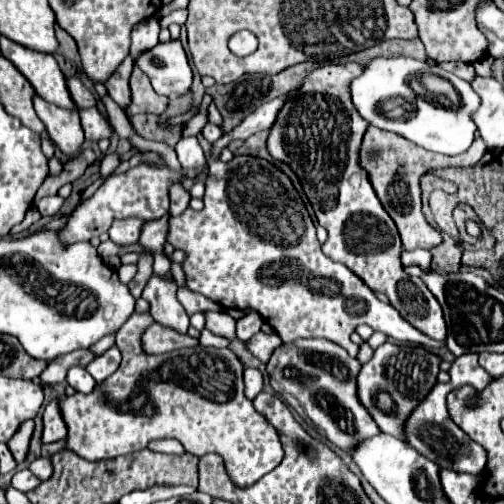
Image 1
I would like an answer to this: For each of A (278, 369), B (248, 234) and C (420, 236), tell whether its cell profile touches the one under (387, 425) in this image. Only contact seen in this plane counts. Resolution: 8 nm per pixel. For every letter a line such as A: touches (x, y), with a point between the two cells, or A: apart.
A: touches (364, 405)
B: touches (407, 343)
C: apart

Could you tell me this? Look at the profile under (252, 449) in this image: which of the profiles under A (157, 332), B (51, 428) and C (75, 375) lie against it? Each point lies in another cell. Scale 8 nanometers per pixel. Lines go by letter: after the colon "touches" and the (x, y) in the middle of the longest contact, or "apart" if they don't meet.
A: touches (164, 352)
B: touches (62, 418)
C: touches (87, 393)

